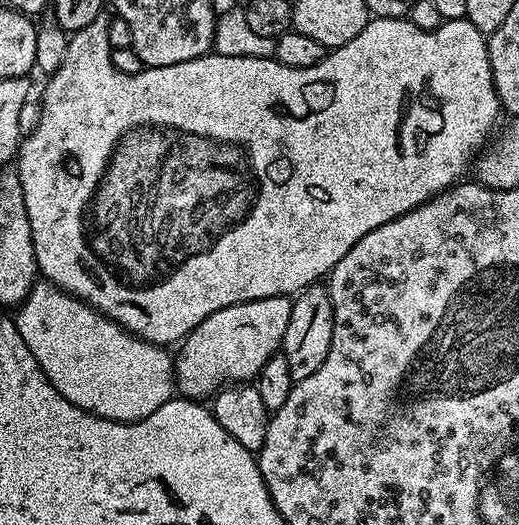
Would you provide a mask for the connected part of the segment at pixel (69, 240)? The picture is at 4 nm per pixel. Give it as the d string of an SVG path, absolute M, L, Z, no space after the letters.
M101 17L97 21L93 21L93 25L85 25L85 29L74 32L68 38L64 60L61 61L60 67L51 73L46 80L48 83L47 88L43 91L43 97L41 96L39 124L25 135L23 142L19 145L17 170L21 179L22 192L25 193L25 208L28 213L30 228L32 229L38 274L46 282L53 284L54 287L59 287L63 291L68 291L71 295L76 295L84 303L95 307L105 317L109 317L114 323L121 324L127 331L132 331L134 335L139 335L150 343L172 345L171 343L176 342L175 344L178 344L186 339L187 334L194 327L201 325L201 321L205 321L205 317L209 317L209 313L217 313L217 309L228 307L229 305L237 305L238 303L257 301L265 297L277 297L278 295L291 297L312 285L318 284L322 275L323 278L330 276L331 271L337 265L337 261L341 261L341 257L345 257L345 253L349 253L349 249L353 249L353 245L357 245L357 241L361 241L361 237L365 237L365 233L369 233L373 229L377 229L381 225L385 225L389 221L393 221L397 217L417 209L417 205L429 201L434 195L439 195L442 191L446 191L447 188L453 187L460 182L464 178L463 170L466 167L468 170L473 157L478 156L488 146L489 140L496 130L495 122L498 121L499 115L501 116L497 89L493 85L493 69L489 65L487 39L481 37L479 32L472 28L471 23L465 17L443 21L435 31L419 29L407 17L401 19L372 18L365 25L365 29L361 29L361 33L357 33L357 37L353 37L353 41L328 50L324 54L323 60L317 65L309 65L309 69L289 69L289 65L281 65L274 57L268 59L262 59L261 57L227 57L216 53L208 53L193 60L181 61L175 65L147 67L135 75L121 72L121 70L114 67L114 63L111 60L113 49L109 45L109 37L107 36L107 24L108 20Z

